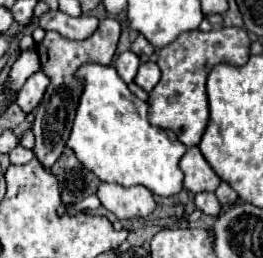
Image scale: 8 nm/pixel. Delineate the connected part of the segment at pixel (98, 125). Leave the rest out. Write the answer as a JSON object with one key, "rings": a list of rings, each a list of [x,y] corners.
{"rings":[[[85,64],[79,68],[79,76],[85,78],[85,90],[67,142],[77,160],[101,182],[125,188],[141,184],[157,196],[179,194],[183,190],[179,160],[187,152],[187,146],[183,146],[171,130],[167,132],[149,124],[147,102],[129,92],[113,66]]]}

